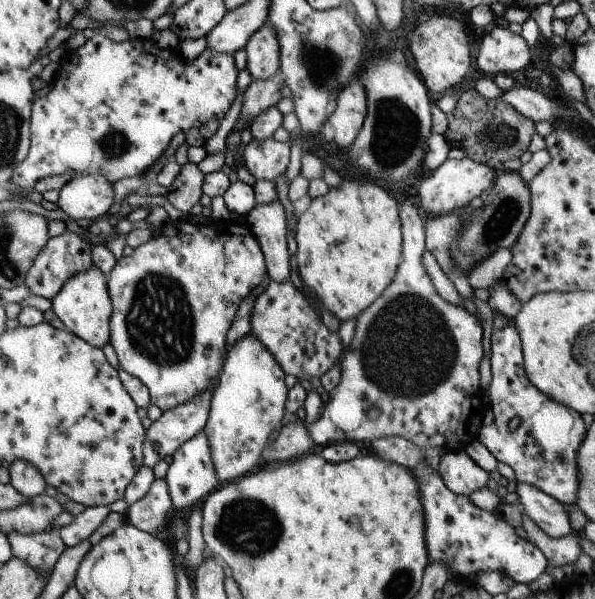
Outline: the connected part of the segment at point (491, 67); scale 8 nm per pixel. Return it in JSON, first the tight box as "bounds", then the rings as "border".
{"bounds":[475,23,529,76],"border":[[[501,23],[499,27],[483,33],[481,43],[477,47],[475,63],[485,76],[495,75],[495,73],[507,75],[523,69],[529,63],[529,48],[519,34],[511,32],[505,24]]]}

